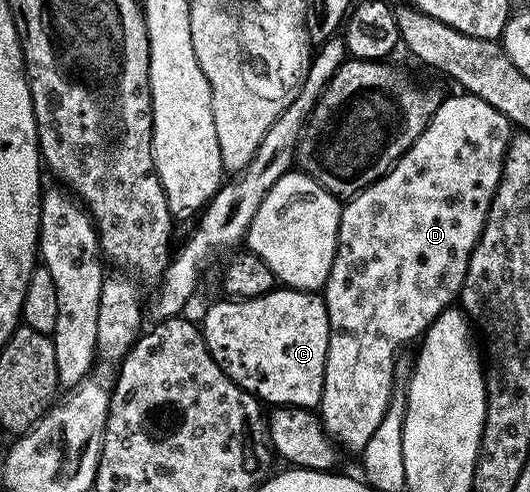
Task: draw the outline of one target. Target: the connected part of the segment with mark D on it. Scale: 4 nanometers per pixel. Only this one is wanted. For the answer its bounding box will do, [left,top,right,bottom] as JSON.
[318,94,514,453]

